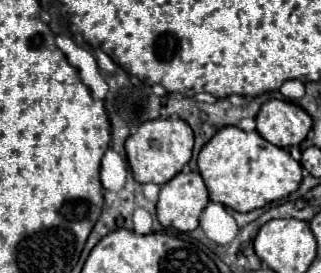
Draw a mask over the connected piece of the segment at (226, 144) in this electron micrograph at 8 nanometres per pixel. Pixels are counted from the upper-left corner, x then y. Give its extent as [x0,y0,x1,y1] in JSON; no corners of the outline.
[199,128,301,212]

